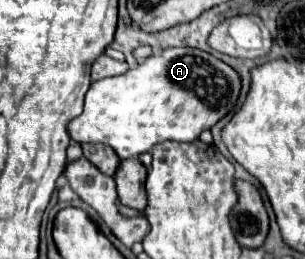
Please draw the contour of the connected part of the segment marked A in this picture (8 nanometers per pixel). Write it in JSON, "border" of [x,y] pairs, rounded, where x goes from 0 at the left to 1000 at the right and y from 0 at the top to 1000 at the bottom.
{"border":[[[544,185],[525,208],[498,208],[459,239],[446,263],[426,263],[413,286],[302,317],[282,355],[269,440],[223,471],[223,517],[256,556],[354,556],[400,618],[413,618],[485,587],[505,556],[538,541],[643,541],[662,502],[695,494],[728,448],[748,440],[748,425],[774,402],[780,355],[787,293],[728,232],[643,185]]]}

